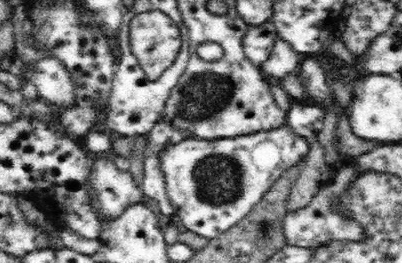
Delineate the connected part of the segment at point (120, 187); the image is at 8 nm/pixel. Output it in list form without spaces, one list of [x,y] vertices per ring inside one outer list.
[[[107,154],[100,155],[92,167],[91,183],[95,189],[92,209],[96,217],[116,219],[128,207],[140,202],[143,191],[130,172],[118,170]]]

